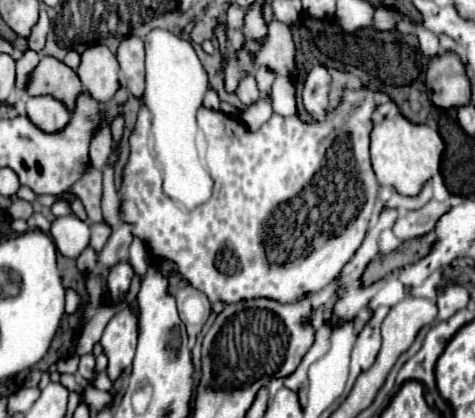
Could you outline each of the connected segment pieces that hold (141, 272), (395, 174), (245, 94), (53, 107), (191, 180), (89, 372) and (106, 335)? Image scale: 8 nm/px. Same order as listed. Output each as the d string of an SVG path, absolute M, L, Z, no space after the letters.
M133 239L133 241L131 241L131 247L129 247L129 257L127 257L127 263L131 263L133 271L135 271L141 279L145 277L145 271L149 269L149 261L147 261L145 253L147 253L147 251L145 251L143 241Z
M403 115L375 123L371 131L371 163L379 185L389 185L399 195L417 195L421 187L439 171L443 147L443 139L437 129L415 125Z
M245 75L245 77L239 81L239 87L235 89L235 95L237 95L245 105L251 105L253 101L257 101L257 99L259 99L259 89L257 89L255 75Z
M29 97L27 117L45 133L59 133L69 123L71 113L53 97Z
M153 29L145 37L145 93L143 103L151 113L153 151L163 167L163 191L187 209L203 205L213 191L213 179L197 157L195 113L207 91L207 71L203 69L189 39L167 29Z
M91 353L83 355L81 361L79 361L79 375L85 377L85 379L91 379L93 377L93 367L95 367L95 357Z
M123 305L107 323L101 335L101 347L107 355L107 375L117 381L127 365L133 363L137 347L137 311L131 305Z

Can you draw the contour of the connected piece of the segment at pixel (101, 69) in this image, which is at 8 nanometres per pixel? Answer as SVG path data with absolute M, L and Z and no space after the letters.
M93 45L81 55L77 75L97 103L109 103L121 87L117 57L105 45Z

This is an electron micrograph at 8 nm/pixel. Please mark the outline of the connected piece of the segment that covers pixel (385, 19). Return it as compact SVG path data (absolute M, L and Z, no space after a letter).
M379 7L377 13L375 13L375 29L381 29L381 31L395 29L395 19L393 17L395 17L395 11Z

